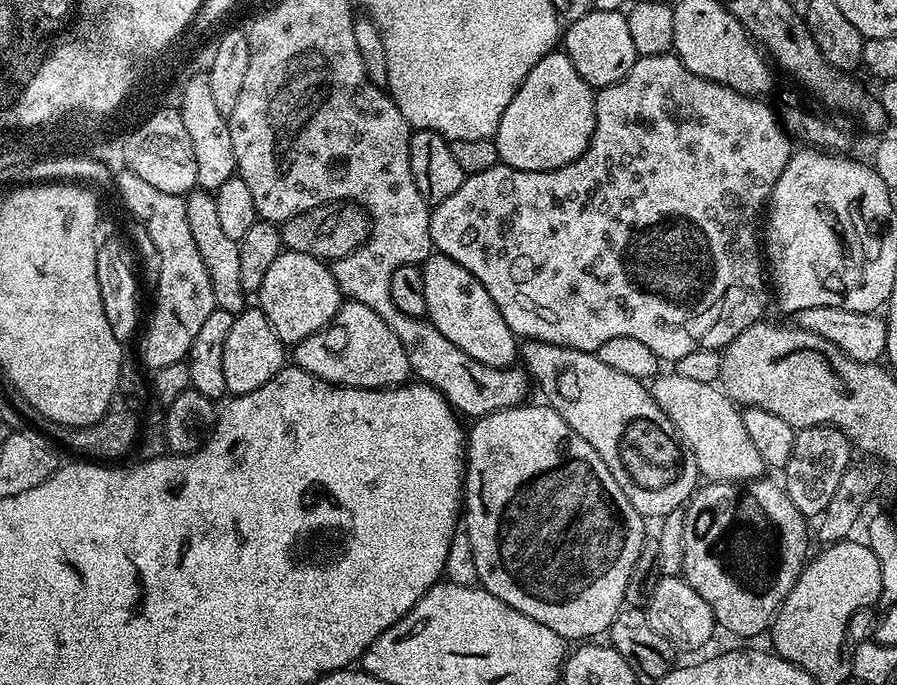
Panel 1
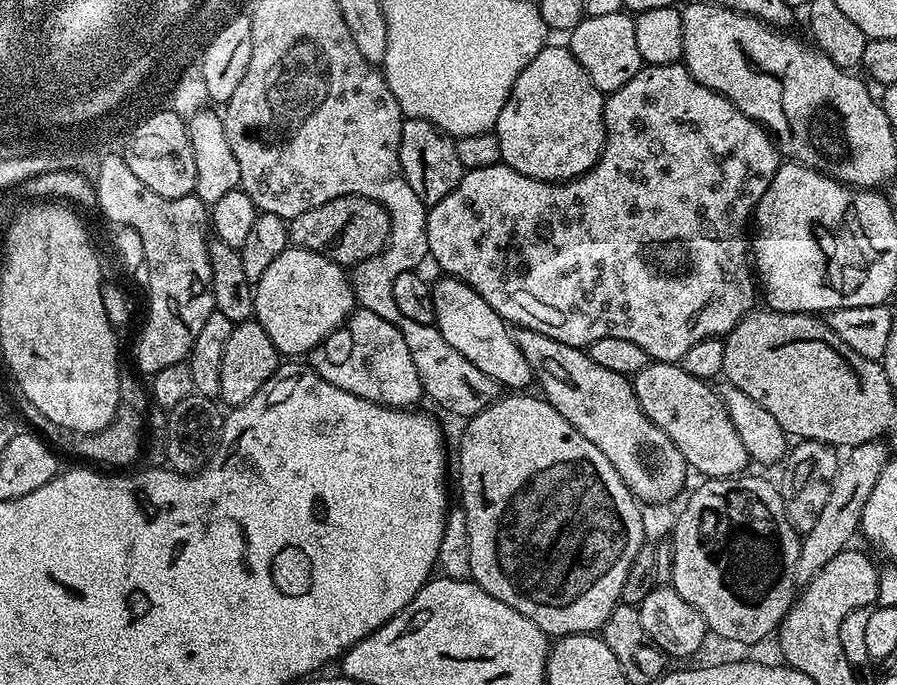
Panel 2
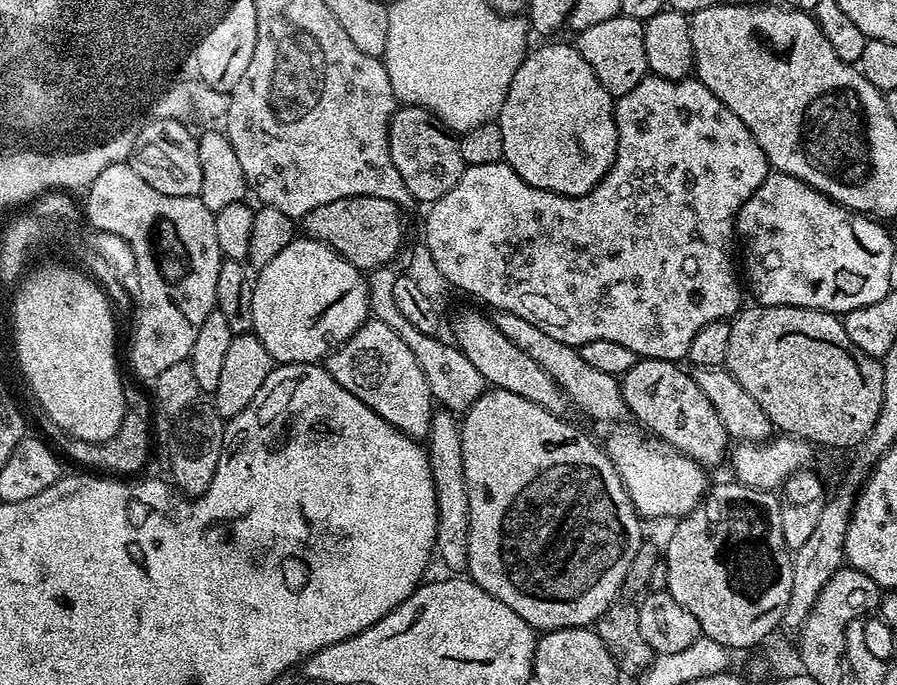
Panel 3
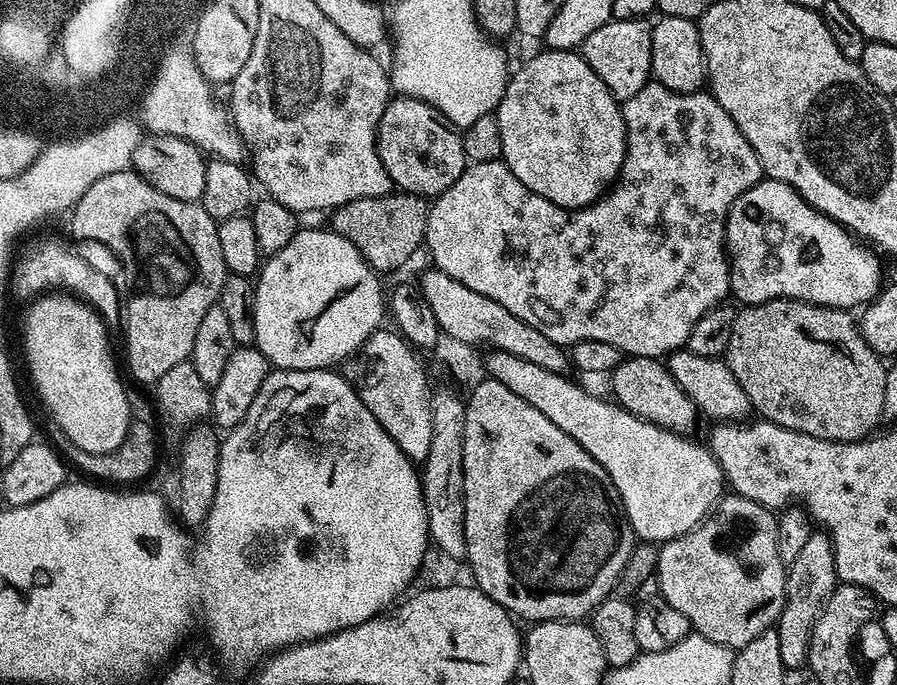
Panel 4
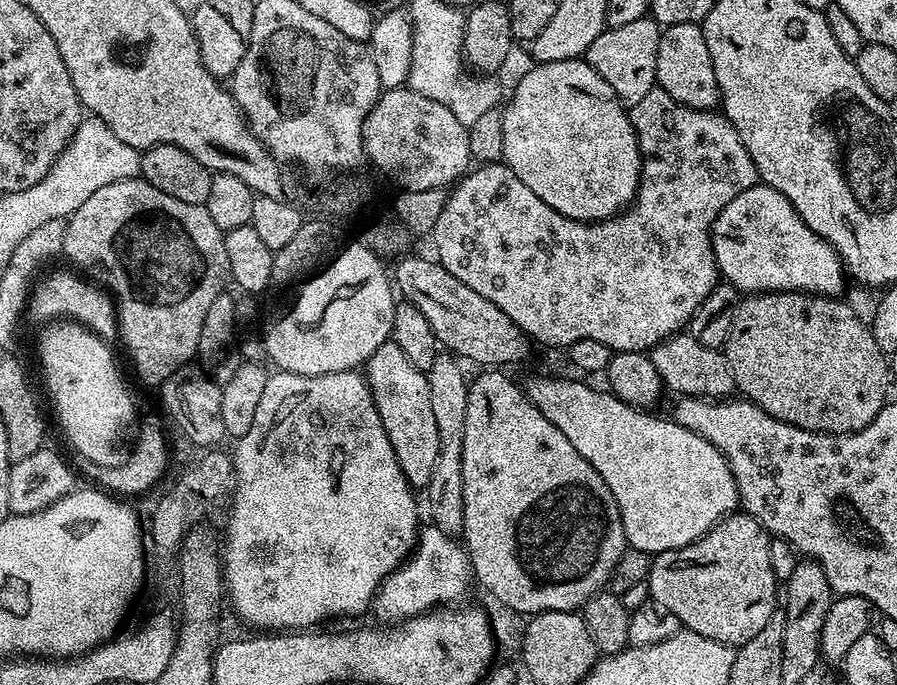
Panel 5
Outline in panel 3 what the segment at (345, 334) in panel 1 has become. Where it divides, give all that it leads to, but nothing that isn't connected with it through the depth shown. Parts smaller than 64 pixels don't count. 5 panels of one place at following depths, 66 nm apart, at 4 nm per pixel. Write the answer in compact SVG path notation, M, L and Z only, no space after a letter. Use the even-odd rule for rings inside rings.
M365 320L349 340L328 353L322 366L342 390L350 390L358 402L370 406L387 424L413 438L427 437L434 401L426 374L422 374L422 366L410 354L410 346L386 322Z

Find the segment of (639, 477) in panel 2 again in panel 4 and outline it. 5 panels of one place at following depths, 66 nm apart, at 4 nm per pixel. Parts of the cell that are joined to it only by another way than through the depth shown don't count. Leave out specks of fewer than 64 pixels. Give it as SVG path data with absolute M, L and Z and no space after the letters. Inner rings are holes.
M431 270L418 280L421 294L434 310L434 318L438 318L441 332L450 338L458 338L473 346L489 344L489 349L497 352L513 352L518 358L526 358L526 362L534 362L534 366L542 366L551 372L567 373L570 368L570 356L561 345L550 342L542 330L534 330L522 318L514 318L506 306L498 306L494 298L486 298L486 294L478 294L478 290L470 290L470 286L462 286L450 274L439 270Z

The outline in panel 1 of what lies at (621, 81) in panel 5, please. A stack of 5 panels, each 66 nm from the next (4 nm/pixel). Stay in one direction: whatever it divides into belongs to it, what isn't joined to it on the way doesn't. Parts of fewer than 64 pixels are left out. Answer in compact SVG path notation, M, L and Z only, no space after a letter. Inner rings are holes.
M593 7L582 18L571 21L562 32L562 50L574 62L574 70L582 74L582 78L592 87L599 90L617 84L626 74L630 74L630 66L634 66L637 54L634 41L630 39L630 26L627 15L623 11L615 12L612 8Z

